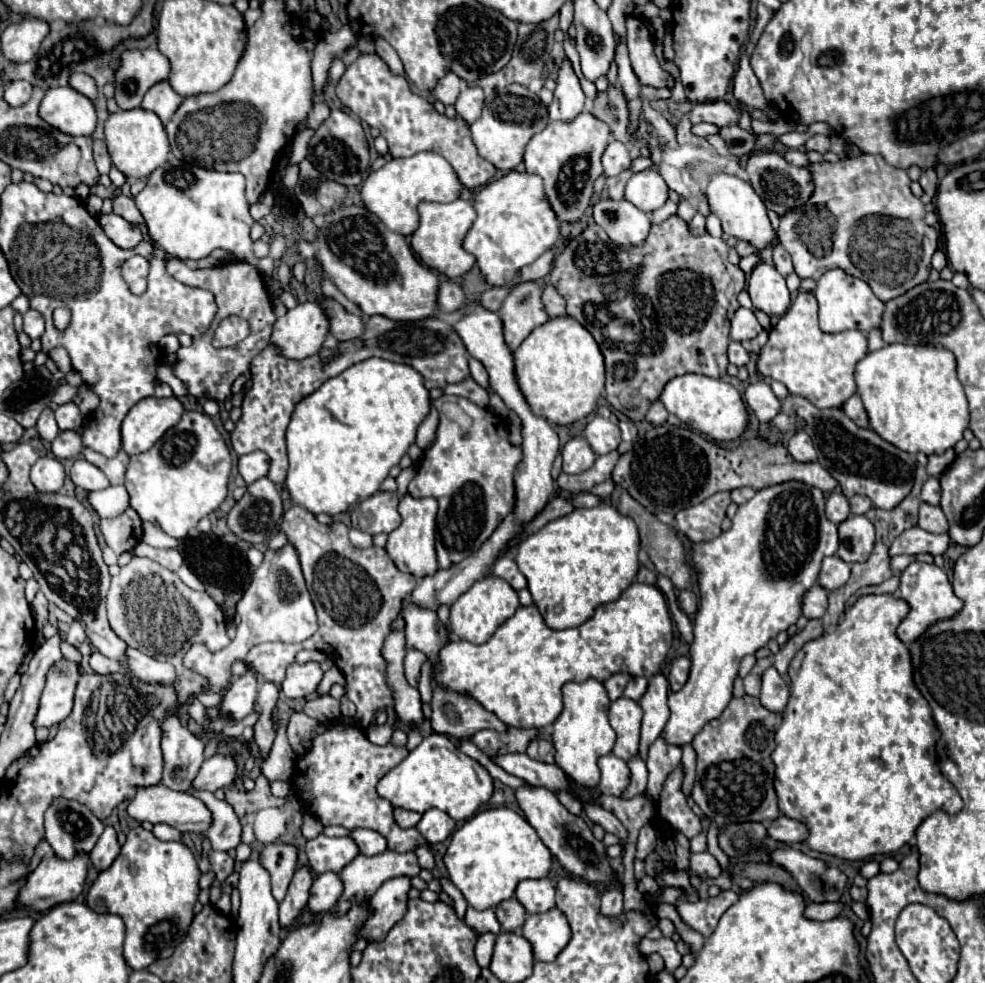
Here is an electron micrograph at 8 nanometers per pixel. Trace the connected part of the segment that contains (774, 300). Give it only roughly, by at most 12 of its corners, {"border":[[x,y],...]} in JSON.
{"border":[[760,261],[748,279],[756,309],[780,317],[790,305],[784,277]]}

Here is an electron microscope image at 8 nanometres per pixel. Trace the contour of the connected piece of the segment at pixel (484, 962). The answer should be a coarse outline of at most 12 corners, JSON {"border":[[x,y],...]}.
{"border":[[494,933],[478,937],[474,955],[480,967],[488,967],[494,951]]}

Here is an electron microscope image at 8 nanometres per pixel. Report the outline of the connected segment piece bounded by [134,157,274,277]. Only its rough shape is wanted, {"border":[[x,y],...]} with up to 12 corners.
{"border":[[174,157],[134,197],[152,243],[198,261],[252,253],[242,173]]}

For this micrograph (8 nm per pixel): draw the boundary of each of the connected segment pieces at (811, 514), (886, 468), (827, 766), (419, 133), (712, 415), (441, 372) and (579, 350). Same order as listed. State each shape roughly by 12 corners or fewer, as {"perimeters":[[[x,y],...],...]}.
{"perimeters":[[[760,489],[692,543],[700,609],[668,745],[722,715],[744,655],[838,551],[824,493]],[[798,395],[782,413],[804,421],[818,463],[846,497],[892,509],[916,461],[840,407]],[[864,595],[792,659],[780,813],[808,847],[898,851],[962,799]],[[364,53],[336,83],[342,105],[380,129],[392,157],[434,151],[460,185],[496,167],[460,117],[438,115]],[[674,377],[668,413],[716,441],[748,423],[740,393],[722,379]],[[438,317],[366,321],[364,333],[290,361],[268,345],[230,433],[286,479],[294,405],[370,357],[406,363],[426,389],[470,375]],[[570,317],[512,355],[534,415],[572,425],[596,409],[604,357]]]}

